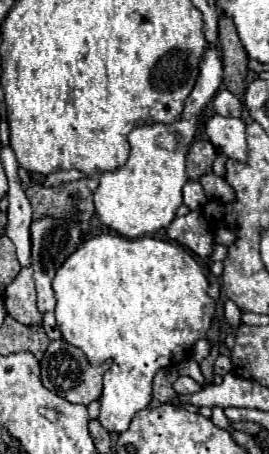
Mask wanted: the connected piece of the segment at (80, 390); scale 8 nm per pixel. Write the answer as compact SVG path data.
M56 340L56 342L50 342L50 346L40 362L42 384L46 384L46 388L50 388L52 392L58 392L60 396L64 396L66 400L70 400L74 404L90 404L92 400L100 398L102 376L110 368L110 364L112 362L108 360L102 366L92 366L80 348L68 344L66 340Z

